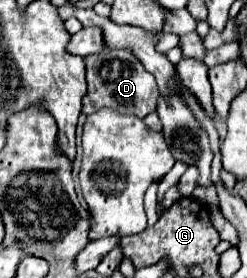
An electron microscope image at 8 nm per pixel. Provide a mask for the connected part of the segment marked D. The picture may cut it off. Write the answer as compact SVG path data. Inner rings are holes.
M101 51L85 57L85 67L87 67L87 93L83 97L83 113L91 115L103 107L117 109L119 113L125 115L135 115L135 117L145 117L155 111L157 107L157 97L159 89L157 83L153 81L153 75L143 69L143 65L129 53L129 51Z

